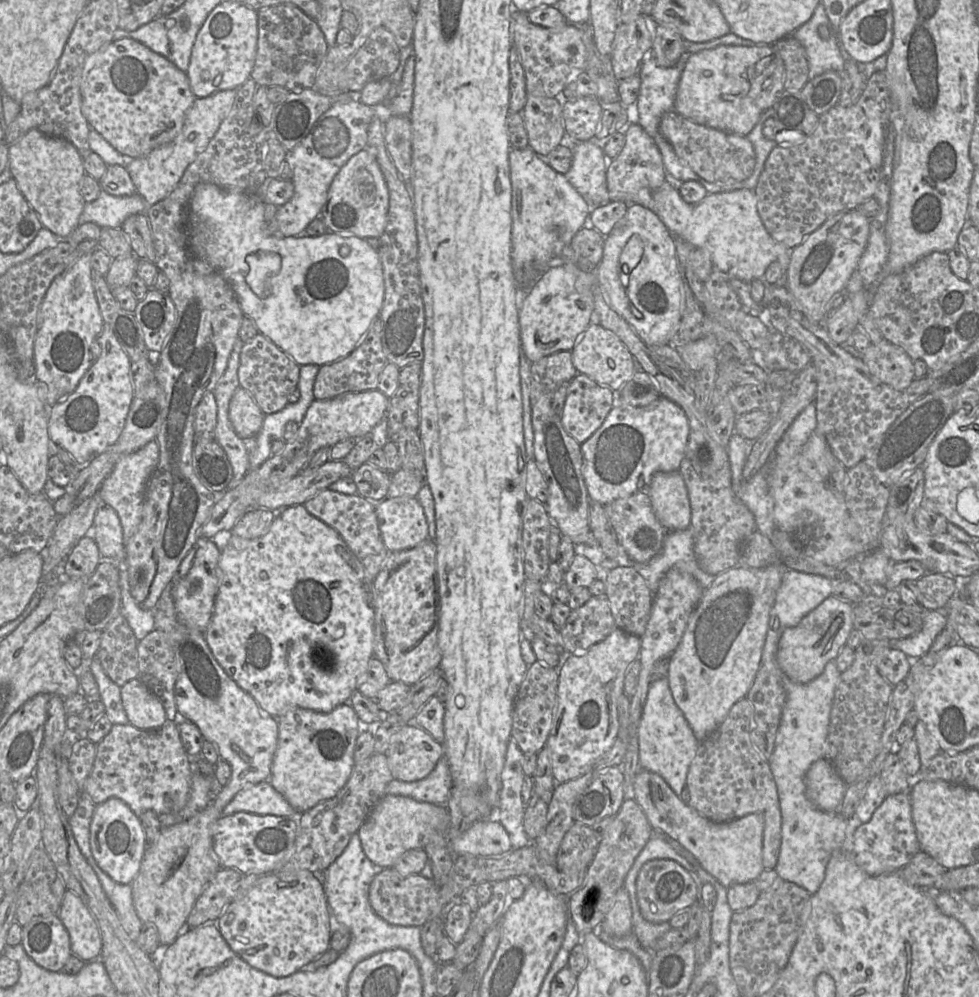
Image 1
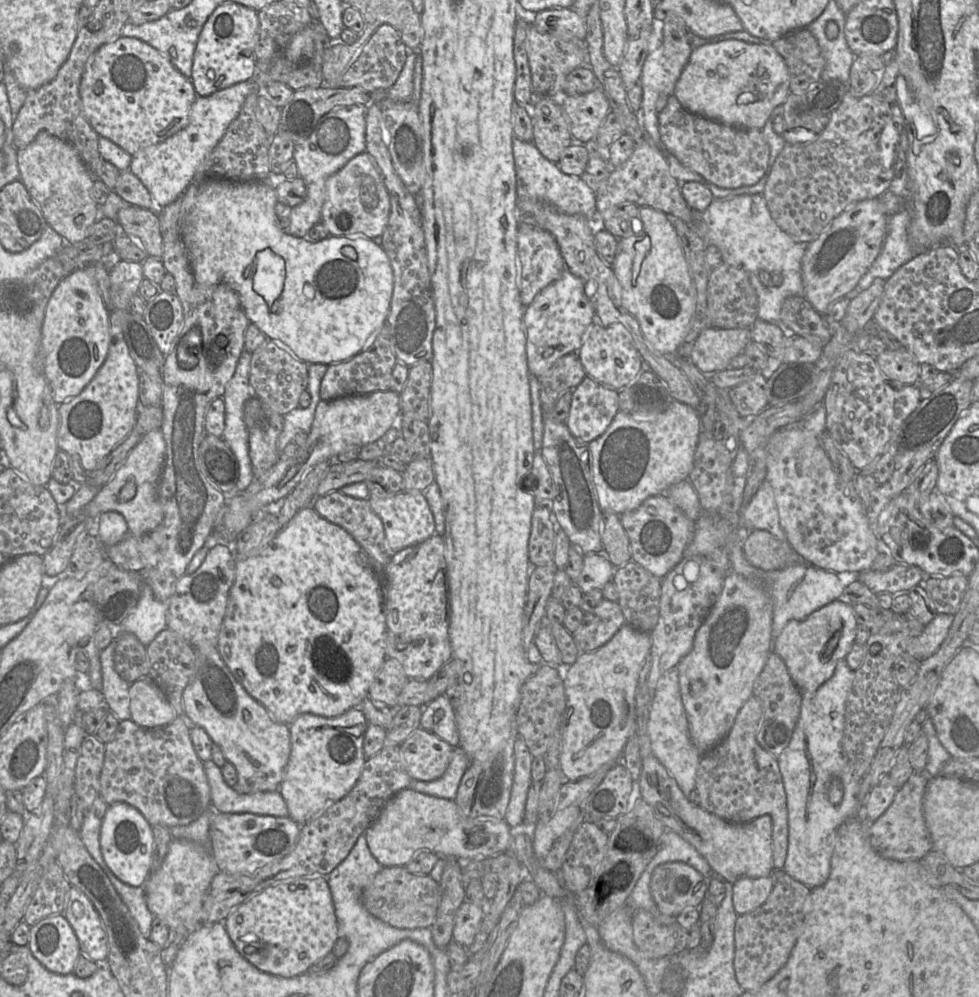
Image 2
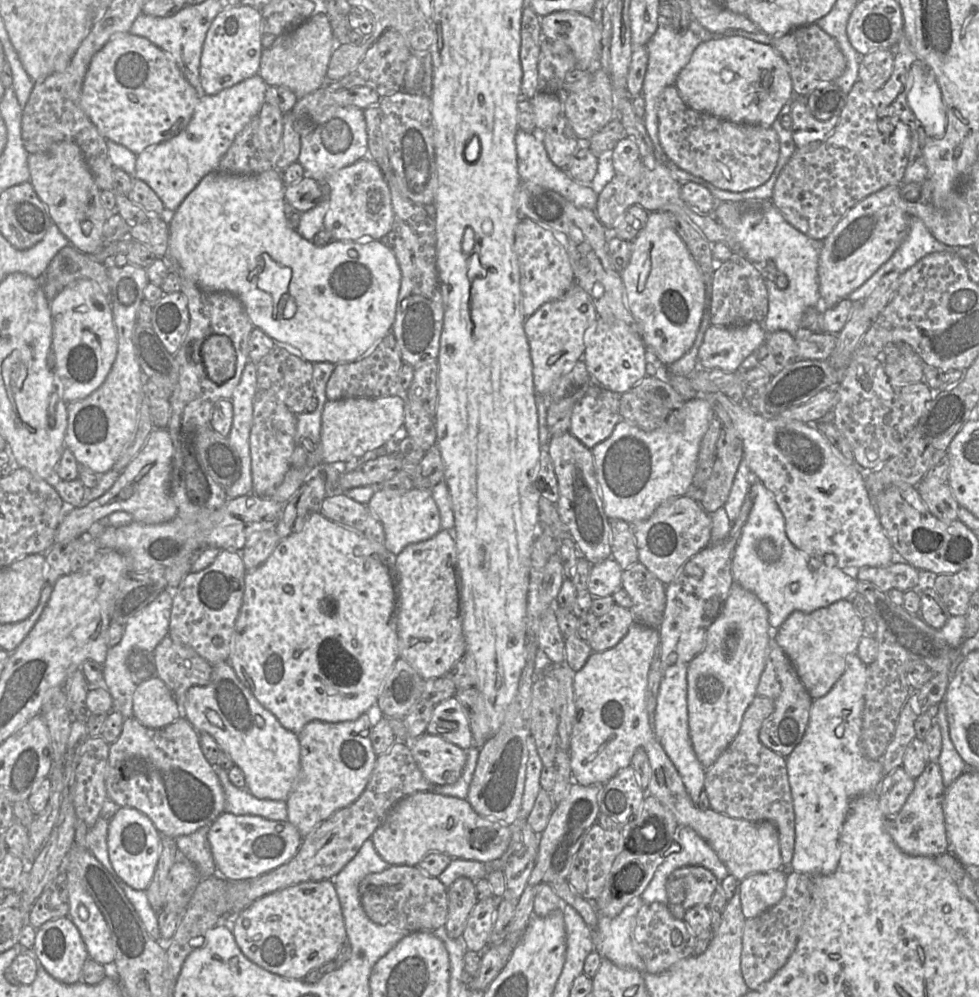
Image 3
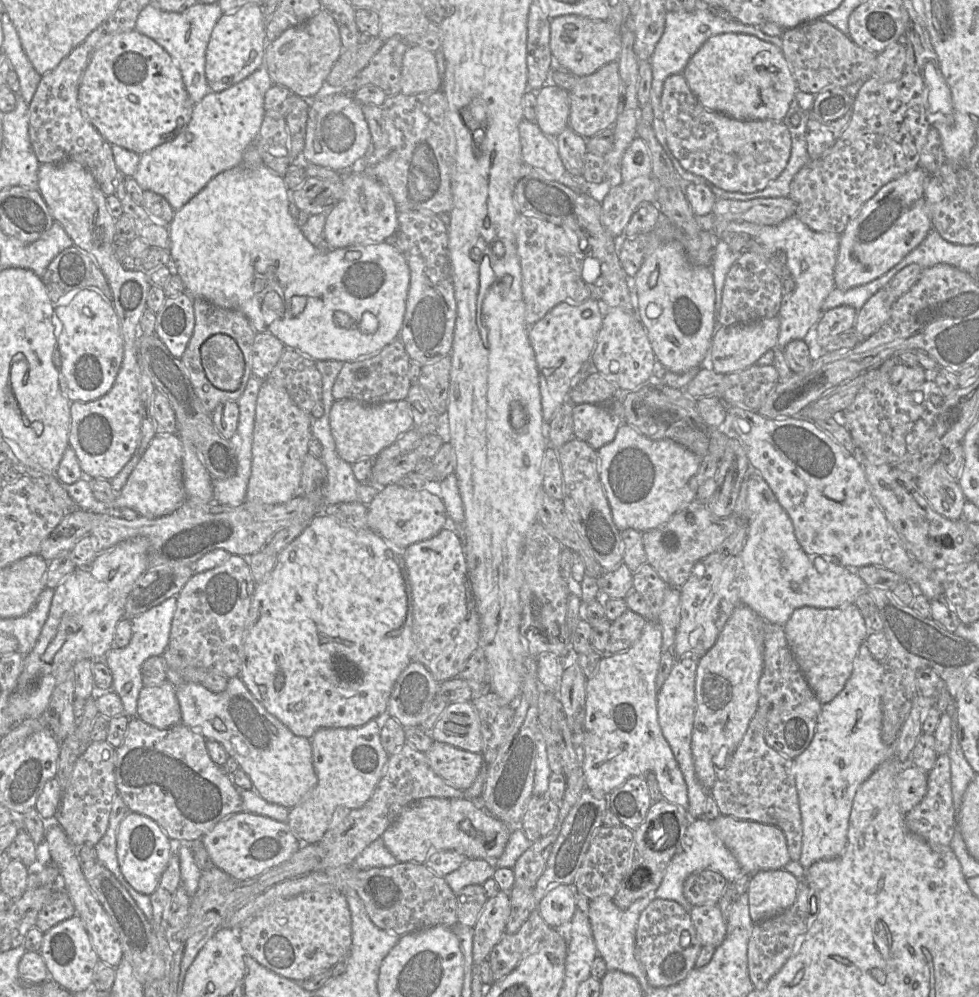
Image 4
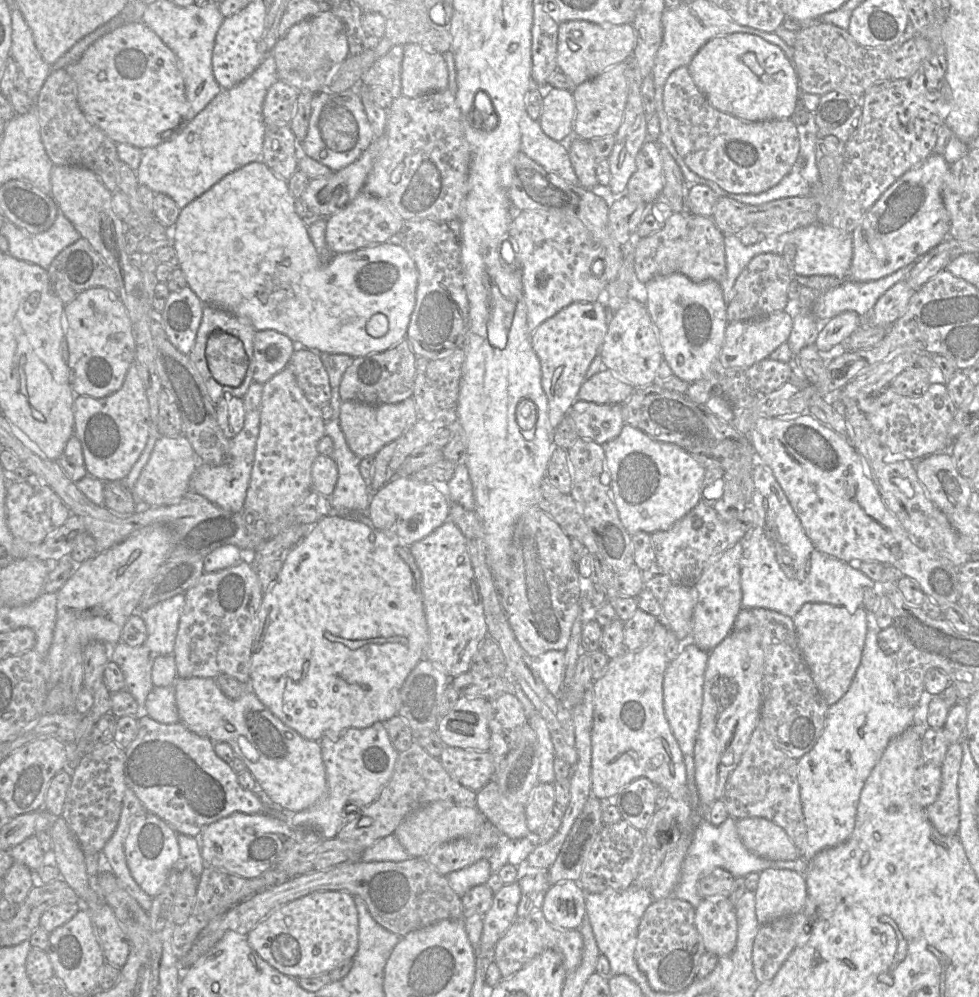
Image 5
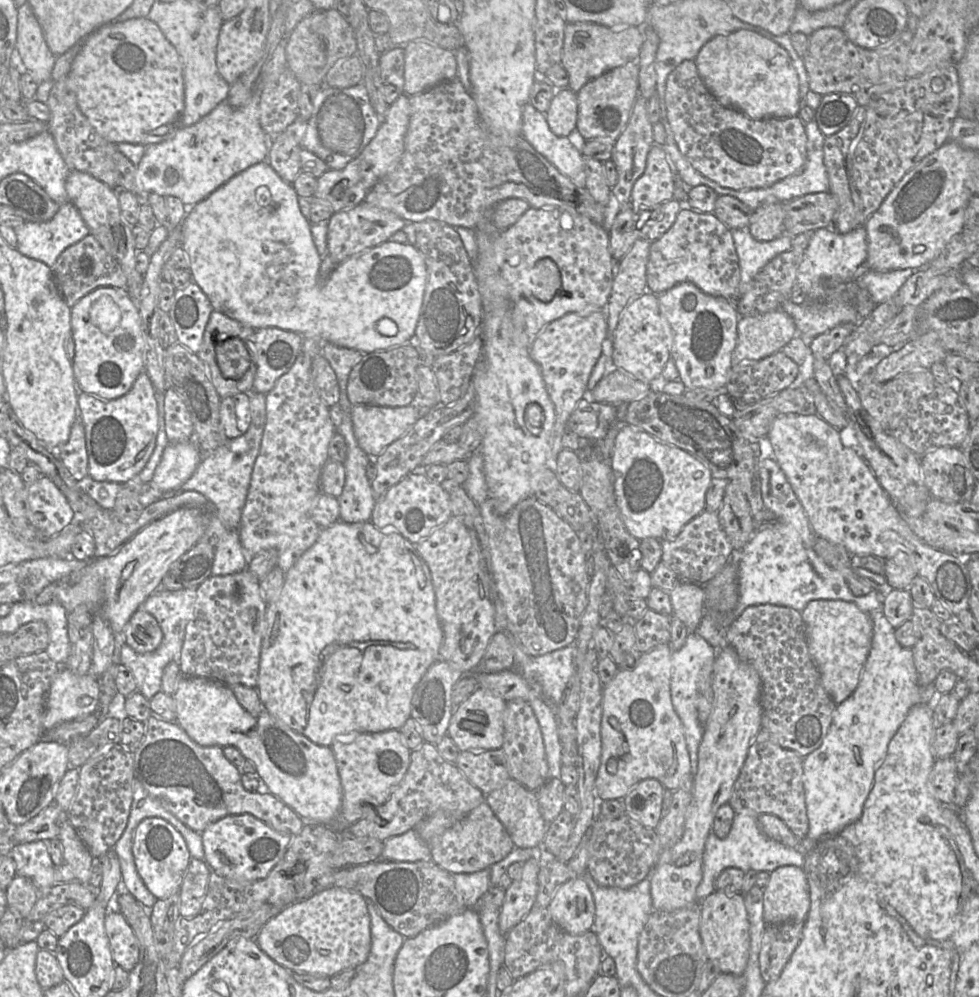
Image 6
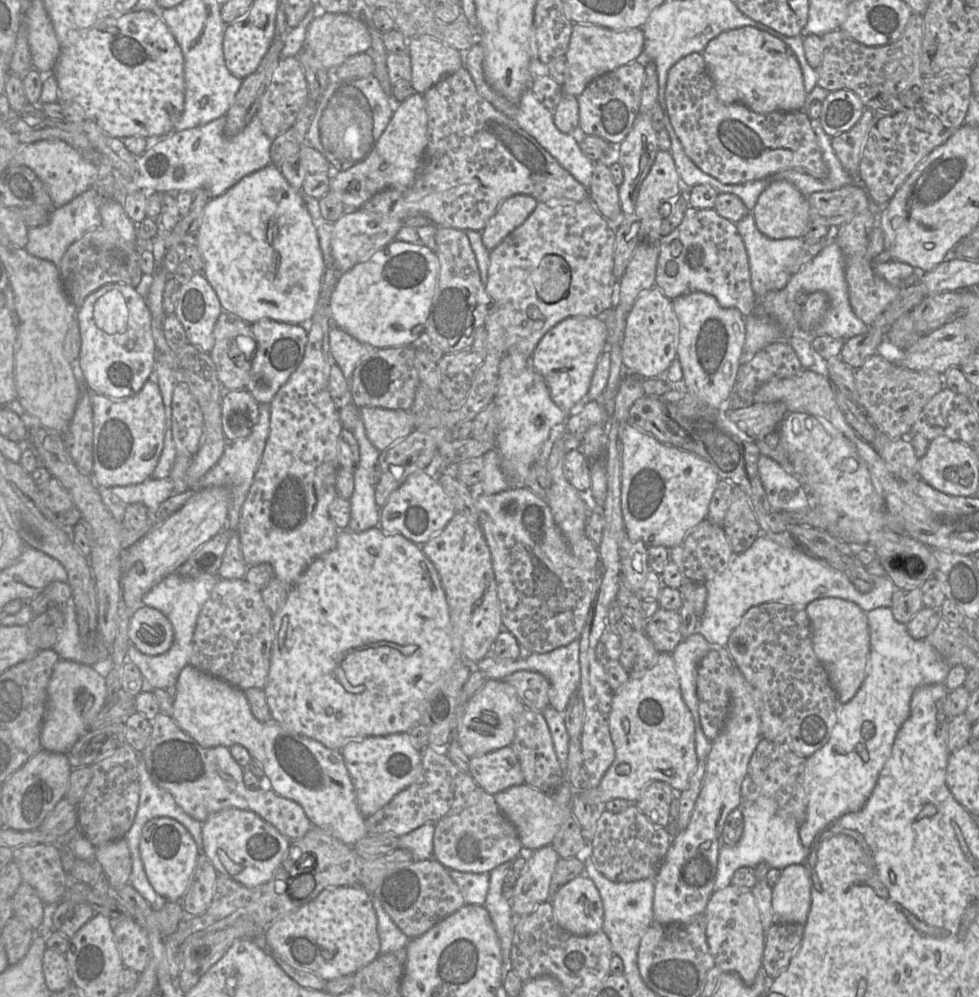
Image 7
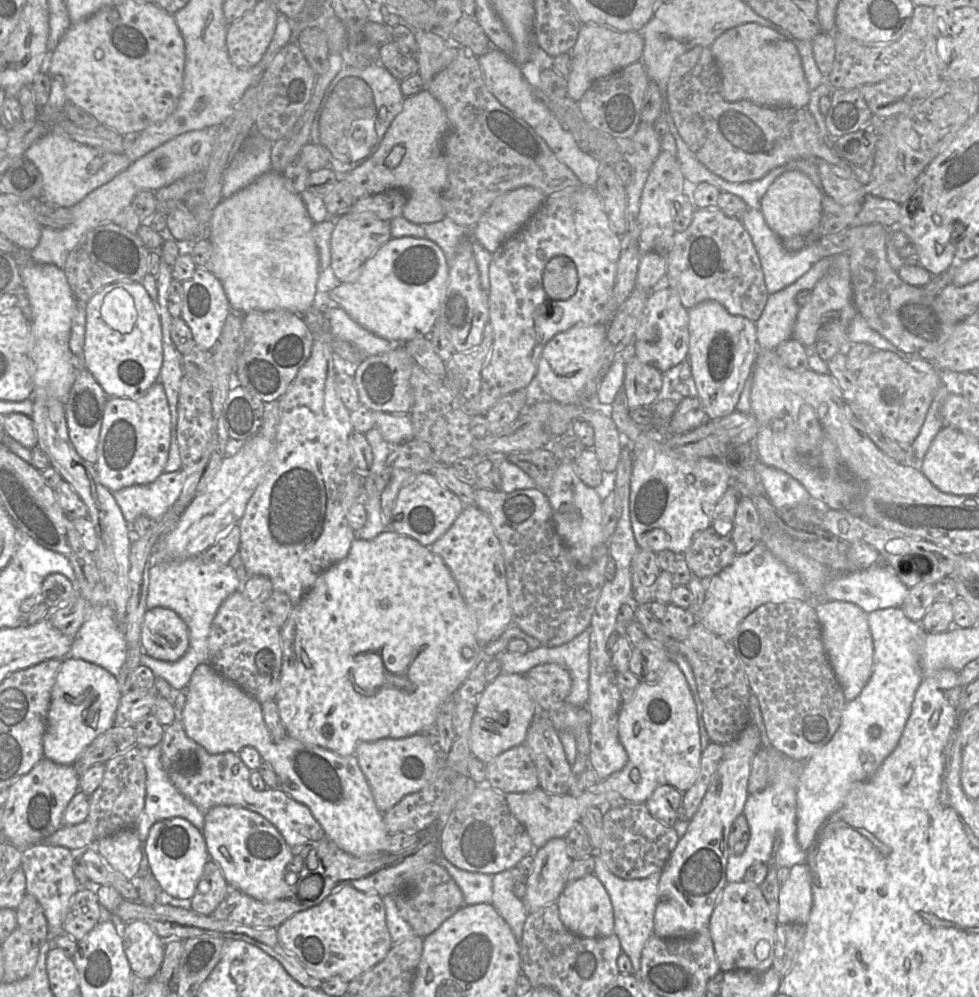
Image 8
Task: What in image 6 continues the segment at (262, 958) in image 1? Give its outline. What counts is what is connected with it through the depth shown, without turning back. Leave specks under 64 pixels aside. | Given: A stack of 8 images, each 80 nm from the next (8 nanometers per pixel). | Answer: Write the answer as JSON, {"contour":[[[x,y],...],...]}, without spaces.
{"contour":[[[338,887],[318,889],[269,919],[255,937],[260,949],[289,971],[329,978],[364,963],[371,949],[370,916],[361,894]]]}

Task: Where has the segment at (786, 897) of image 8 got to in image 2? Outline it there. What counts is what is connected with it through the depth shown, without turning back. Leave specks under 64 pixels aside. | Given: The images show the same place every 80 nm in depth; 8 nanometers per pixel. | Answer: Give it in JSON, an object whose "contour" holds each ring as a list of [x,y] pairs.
{"contour":[[[771,877],[742,878],[732,885],[733,906],[738,915],[759,908],[773,889]]]}

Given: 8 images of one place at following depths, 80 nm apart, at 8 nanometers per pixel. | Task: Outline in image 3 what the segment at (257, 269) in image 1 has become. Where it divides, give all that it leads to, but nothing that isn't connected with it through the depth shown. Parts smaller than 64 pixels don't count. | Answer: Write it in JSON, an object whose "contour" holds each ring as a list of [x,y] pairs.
{"contour":[[[263,253],[261,256],[264,267],[258,274],[257,286],[271,295],[275,306],[275,303],[278,304],[280,300],[284,300],[284,292],[291,279],[291,269],[278,264],[267,253]]]}

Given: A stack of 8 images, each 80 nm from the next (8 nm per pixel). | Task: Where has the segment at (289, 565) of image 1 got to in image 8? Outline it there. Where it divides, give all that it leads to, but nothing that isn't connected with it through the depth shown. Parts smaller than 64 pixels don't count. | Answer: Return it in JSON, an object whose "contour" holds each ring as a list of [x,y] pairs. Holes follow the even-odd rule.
{"contour":[[[386,529],[372,540],[356,538],[347,558],[323,573],[302,600],[295,604],[287,623],[281,628],[281,637],[282,668],[275,702],[288,736],[328,749],[341,756],[354,755],[360,742],[405,738],[418,734],[427,726],[435,725],[442,703],[456,692],[476,663],[483,656],[489,656],[485,655],[483,647],[476,639],[474,616],[442,558],[413,538],[390,529]],[[464,647],[469,647],[473,651],[471,659],[463,657]]]}

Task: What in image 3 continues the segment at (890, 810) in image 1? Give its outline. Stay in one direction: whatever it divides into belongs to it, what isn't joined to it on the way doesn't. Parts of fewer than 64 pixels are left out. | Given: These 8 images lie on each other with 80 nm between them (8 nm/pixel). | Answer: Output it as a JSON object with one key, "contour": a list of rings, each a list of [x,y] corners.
{"contour":[[[938,761],[929,762],[922,774],[915,778],[914,789],[901,810],[887,817],[886,829],[903,853],[916,857],[935,857],[949,853],[943,811],[945,789]]]}

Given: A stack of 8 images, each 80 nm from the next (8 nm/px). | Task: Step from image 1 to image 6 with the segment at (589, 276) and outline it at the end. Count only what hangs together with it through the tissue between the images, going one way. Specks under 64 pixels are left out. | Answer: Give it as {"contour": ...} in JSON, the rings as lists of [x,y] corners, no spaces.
{"contour":[[[598,310],[588,316],[568,313],[546,325],[530,346],[530,356],[538,365],[547,392],[554,404],[556,420],[552,431],[551,456],[547,467],[555,469],[557,455],[563,449],[562,436],[565,426],[577,403],[587,396],[587,384],[591,372],[603,353],[603,342],[608,337],[605,310]]]}

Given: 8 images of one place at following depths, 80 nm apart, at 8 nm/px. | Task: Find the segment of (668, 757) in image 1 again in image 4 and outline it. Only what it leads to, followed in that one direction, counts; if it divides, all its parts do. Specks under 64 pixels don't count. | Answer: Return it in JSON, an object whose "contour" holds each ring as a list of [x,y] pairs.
{"contour":[[[679,658],[658,692],[657,713],[662,734],[680,767],[688,790],[688,813],[692,819],[705,819],[704,808],[708,790],[699,781],[692,755],[691,739],[696,710],[695,681],[699,658]]]}

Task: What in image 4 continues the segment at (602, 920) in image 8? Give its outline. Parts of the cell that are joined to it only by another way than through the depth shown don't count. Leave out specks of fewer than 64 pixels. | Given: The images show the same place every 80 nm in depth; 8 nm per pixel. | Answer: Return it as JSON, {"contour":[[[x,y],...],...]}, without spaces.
{"contour":[[[559,885],[550,889],[538,903],[538,912],[552,928],[568,924],[577,905],[573,885]]]}

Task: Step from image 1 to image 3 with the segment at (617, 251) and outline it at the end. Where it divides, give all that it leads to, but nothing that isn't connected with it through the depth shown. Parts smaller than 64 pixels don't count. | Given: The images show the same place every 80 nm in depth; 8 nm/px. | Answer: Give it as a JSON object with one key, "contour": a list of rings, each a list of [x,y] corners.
{"contour":[[[660,211],[649,212],[645,228],[638,234],[638,236],[634,240],[632,240],[632,244],[633,248],[630,262],[628,266],[620,273],[625,287],[626,303],[629,311],[637,320],[640,326],[641,337],[645,345],[647,346],[652,359],[655,358],[656,360],[658,360],[659,363],[667,368],[669,365],[679,360],[687,351],[689,351],[695,342],[705,308],[706,286],[704,278],[699,266],[693,259],[683,240],[676,232],[671,219],[666,213],[662,213]]]}

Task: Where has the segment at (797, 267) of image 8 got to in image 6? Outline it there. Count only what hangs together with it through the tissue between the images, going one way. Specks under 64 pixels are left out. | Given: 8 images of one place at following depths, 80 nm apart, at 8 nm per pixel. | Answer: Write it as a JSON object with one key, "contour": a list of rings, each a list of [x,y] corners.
{"contour":[[[748,227],[733,230],[732,236],[741,273],[740,293],[770,260],[791,248],[793,237],[781,235],[771,241],[758,241],[751,236]]]}

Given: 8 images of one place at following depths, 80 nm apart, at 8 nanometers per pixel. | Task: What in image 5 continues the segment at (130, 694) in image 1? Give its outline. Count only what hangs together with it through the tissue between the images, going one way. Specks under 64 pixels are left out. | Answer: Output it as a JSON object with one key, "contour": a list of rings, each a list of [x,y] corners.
{"contour":[[[174,686],[153,687],[145,702],[145,712],[162,724],[179,723]]]}

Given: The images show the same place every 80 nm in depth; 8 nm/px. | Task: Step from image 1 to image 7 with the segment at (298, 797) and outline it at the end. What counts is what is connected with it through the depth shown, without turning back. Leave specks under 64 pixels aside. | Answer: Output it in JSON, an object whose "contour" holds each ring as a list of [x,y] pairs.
{"contour":[[[408,733],[368,736],[360,740],[353,740],[347,743],[340,752],[355,789],[359,811],[364,817],[369,817],[377,812],[388,804],[397,793],[411,785],[419,776],[422,768],[421,750],[416,748]]]}

